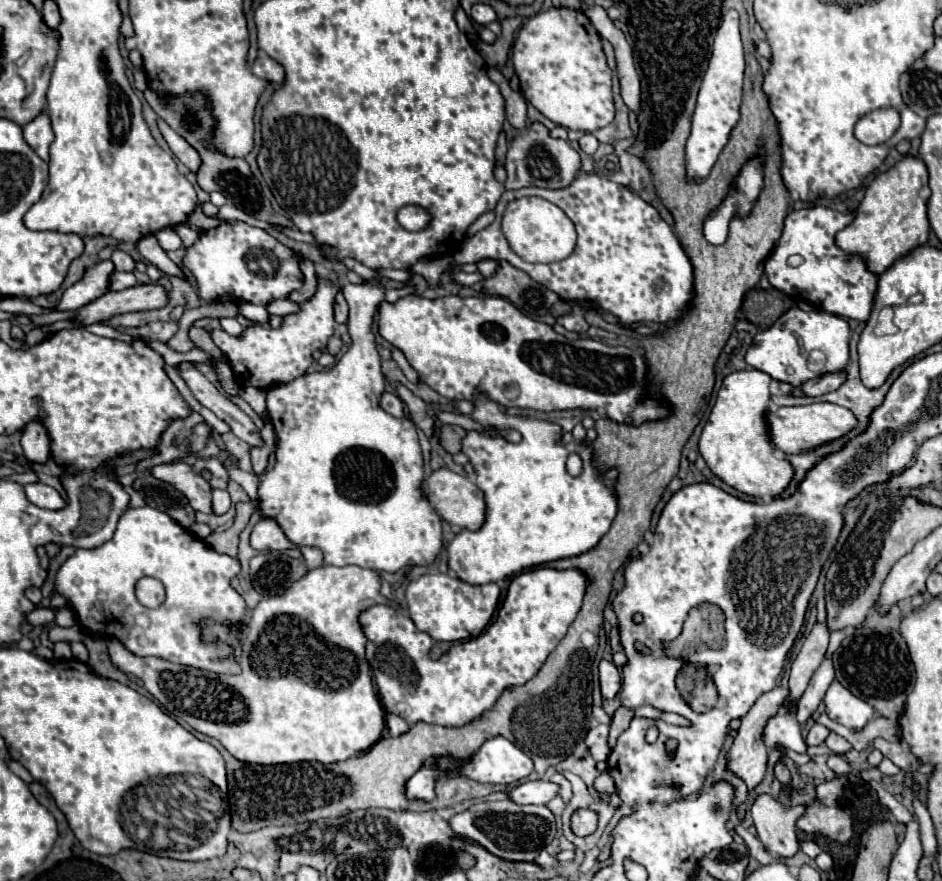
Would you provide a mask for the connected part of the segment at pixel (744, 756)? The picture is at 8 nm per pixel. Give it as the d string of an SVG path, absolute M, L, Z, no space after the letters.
M778 686L778 688L774 688L772 692L762 694L762 696L758 698L758 702L752 706L752 710L742 718L742 726L740 726L736 738L734 738L734 744L732 744L730 752L726 754L726 768L728 768L734 776L738 776L740 780L744 780L750 790L756 788L756 786L762 782L764 774L766 774L768 750L766 750L764 742L762 742L762 730L764 730L768 718L774 716L774 714L780 710L780 706L782 706L782 702L784 702L786 696L788 696L788 688L786 688L786 686Z

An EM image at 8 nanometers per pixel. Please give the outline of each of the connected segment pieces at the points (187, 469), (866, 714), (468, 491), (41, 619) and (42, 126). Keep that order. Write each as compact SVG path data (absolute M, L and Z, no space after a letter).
M178 462L178 464L162 464L152 468L152 474L162 480L172 484L176 490L180 490L190 506L196 512L212 512L212 502L210 502L210 484L192 470L190 464L186 462Z
M834 680L828 688L824 702L828 716L852 730L862 730L876 714L868 702L852 696L852 692L848 692L848 688L844 688L838 680Z
M438 468L422 482L422 494L450 526L478 530L484 524L484 516L486 516L484 494L478 490L478 486L474 482L470 482L462 474L450 472L448 468Z
M34 608L32 612L28 612L28 614L24 616L24 620L26 620L28 624L32 624L32 626L40 626L40 624L54 622L54 614L56 614L56 610L48 610L48 608L46 608L46 614L40 614L40 608Z
M42 112L38 118L34 118L30 124L26 124L22 128L24 140L28 142L28 146L44 160L48 162L48 148L54 140L54 132L50 126L50 120L46 116L46 112Z

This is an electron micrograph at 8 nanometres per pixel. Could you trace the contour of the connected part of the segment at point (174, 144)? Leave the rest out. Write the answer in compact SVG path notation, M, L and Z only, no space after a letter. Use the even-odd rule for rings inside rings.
M158 118L156 122L158 122L158 128L160 128L166 144L170 146L172 154L174 154L186 168L190 168L192 172L196 172L196 170L200 168L200 154L196 152L196 148L192 148L192 146L190 146L180 134L176 134L164 120Z

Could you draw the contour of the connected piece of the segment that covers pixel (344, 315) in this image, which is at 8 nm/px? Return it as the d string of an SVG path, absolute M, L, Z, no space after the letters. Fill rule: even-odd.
M338 292L336 300L334 300L334 320L340 324L344 324L348 320L348 304L346 304L342 292Z

